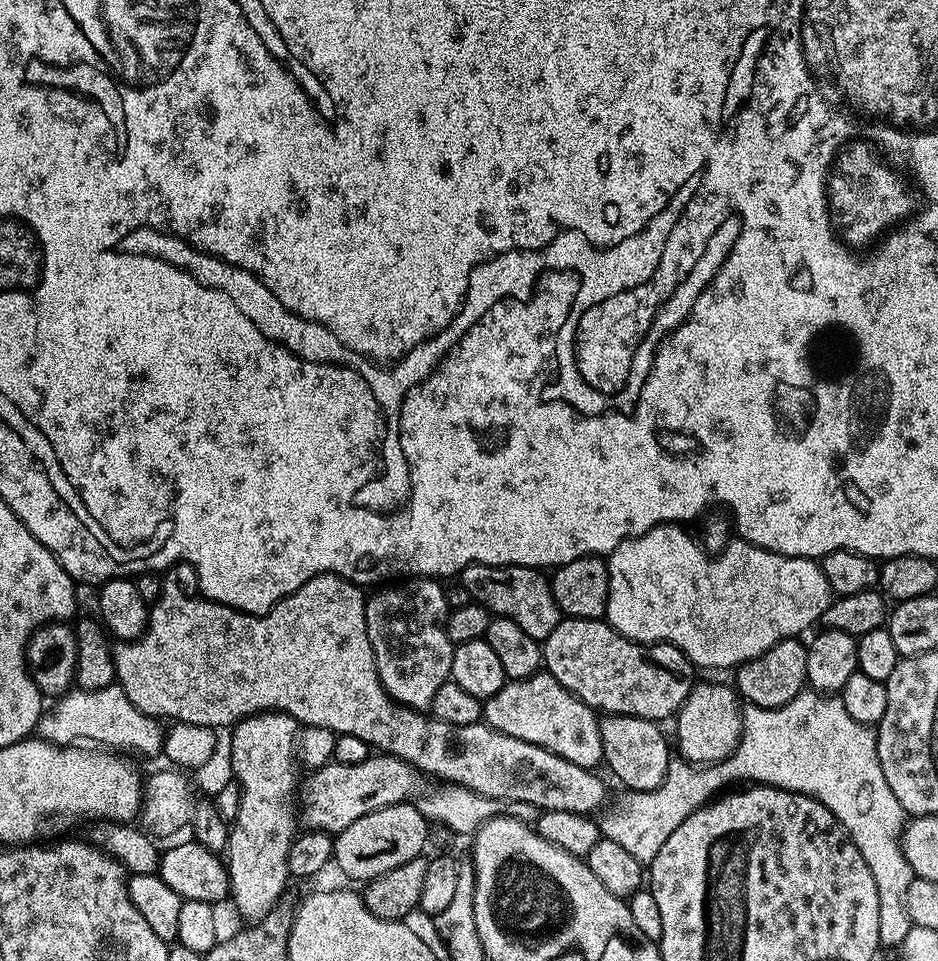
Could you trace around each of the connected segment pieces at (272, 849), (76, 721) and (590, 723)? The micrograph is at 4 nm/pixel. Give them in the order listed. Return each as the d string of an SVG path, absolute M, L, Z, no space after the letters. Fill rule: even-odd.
M259 712L239 720L231 729L232 745L228 756L232 759L235 782L240 785L240 805L237 816L228 833L226 867L228 869L228 890L230 904L236 907L244 922L255 922L266 918L270 910L281 903L280 895L290 883L288 875L288 855L292 842L298 835L298 808L294 797L298 792L296 768L298 769L298 722L285 712Z
M114 683L108 687L103 687L100 690L82 691L77 688L69 689L57 699L57 704L54 709L51 708L45 711L37 724L37 735L51 744L61 746L70 746L79 742L89 742L95 744L98 742L101 747L115 750L118 752L127 752L132 750L146 756L157 756L163 751L165 729L155 717L142 714L140 710L129 698L126 697L126 692L122 690L120 684Z
M546 670L525 680L508 680L490 699L483 701L482 720L494 730L542 746L574 766L599 769L604 764L600 723L593 709L568 692Z

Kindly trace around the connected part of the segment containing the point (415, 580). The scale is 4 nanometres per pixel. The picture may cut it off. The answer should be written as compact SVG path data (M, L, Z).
M413 575L400 578L395 582L377 587L373 596L367 597L366 630L370 634L370 646L374 650L378 678L389 696L405 708L417 710L431 709L432 700L438 690L449 683L452 675L452 649L454 647L448 636L448 594L445 585L439 579L430 576Z

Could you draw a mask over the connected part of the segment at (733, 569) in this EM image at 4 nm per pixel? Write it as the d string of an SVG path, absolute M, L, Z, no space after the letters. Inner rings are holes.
M660 524L650 531L623 540L618 547L607 557L608 577L610 578L610 594L608 595L608 611L606 619L618 634L622 634L628 640L635 640L638 644L673 644L697 669L700 668L729 668L735 670L748 660L758 658L766 654L766 650L774 647L779 640L790 640L799 637L813 623L819 621L820 616L826 610L826 606L832 603L834 593L830 582L826 582L826 574L820 569L815 559L807 556L783 556L777 552L771 552L765 548L756 548L739 538L729 539L720 552L709 555L699 543L692 541L692 536L678 524Z

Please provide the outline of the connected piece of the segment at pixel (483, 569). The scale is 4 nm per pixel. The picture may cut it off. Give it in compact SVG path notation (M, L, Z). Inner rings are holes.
M471 564L458 574L458 582L470 594L473 602L488 609L489 613L508 616L530 638L543 642L560 625L562 613L558 602L554 602L549 577L538 568L519 568L513 564Z

